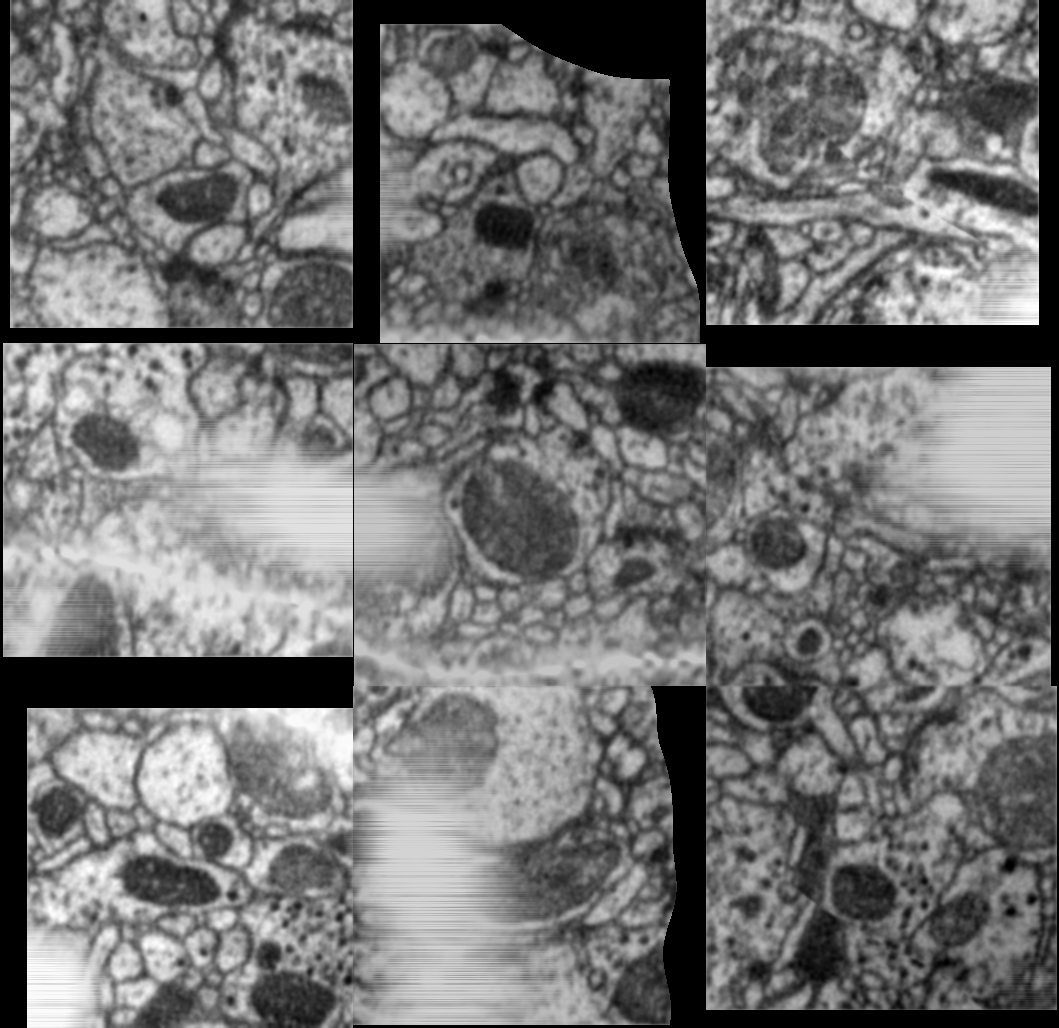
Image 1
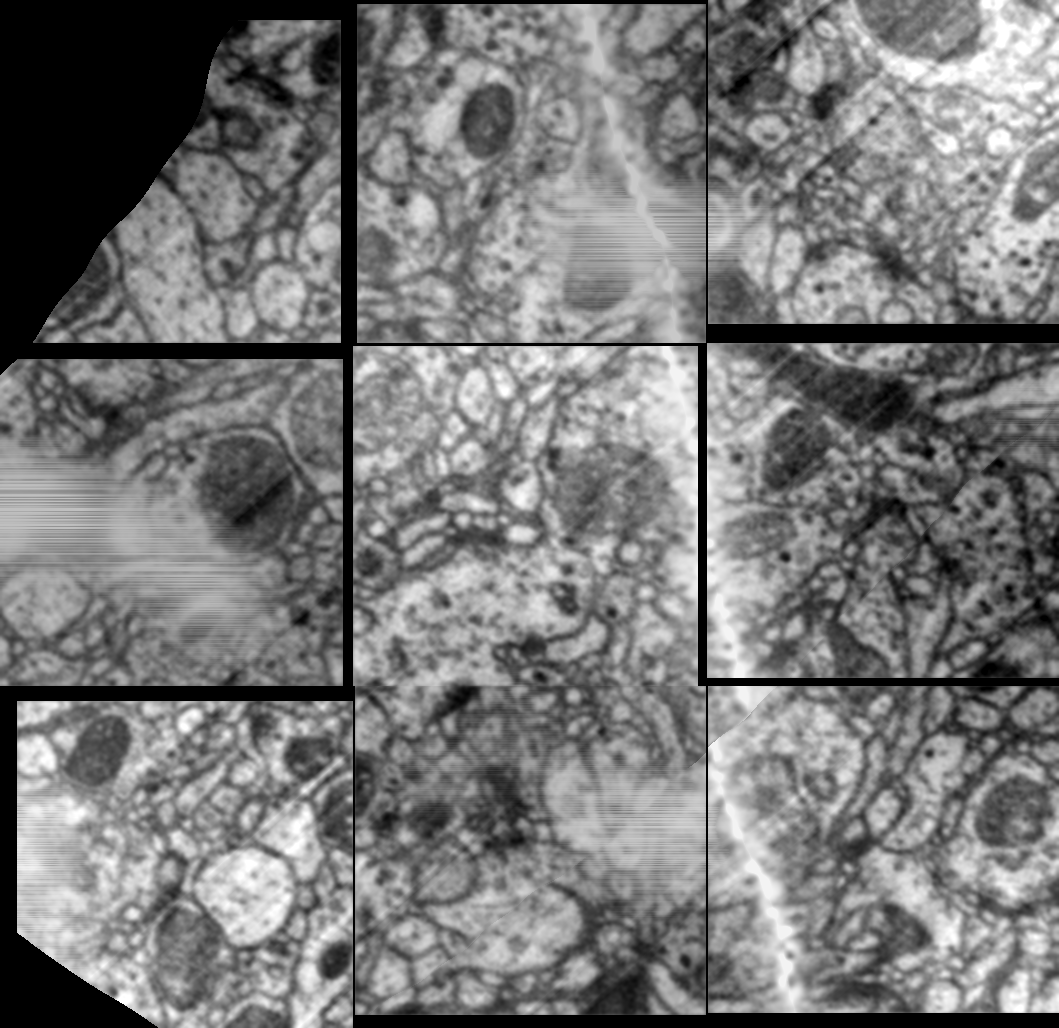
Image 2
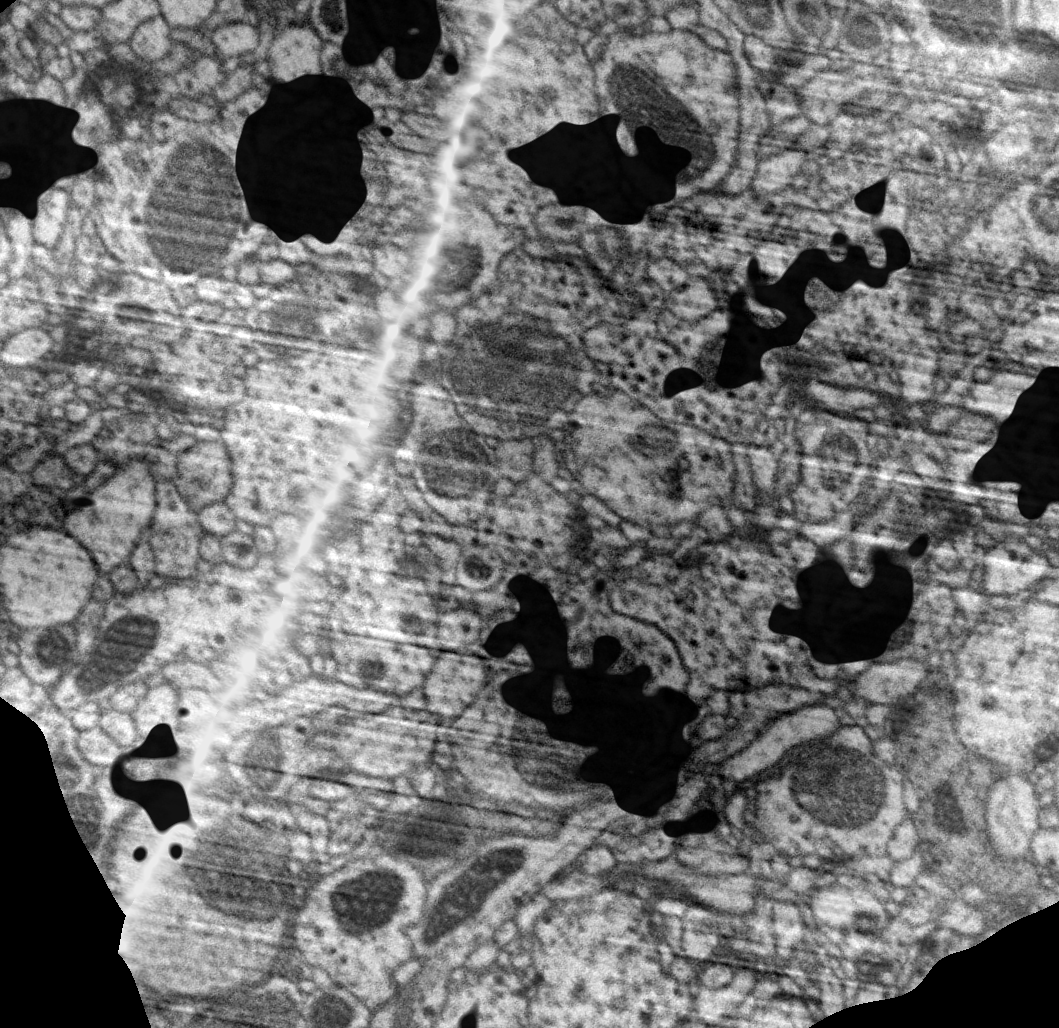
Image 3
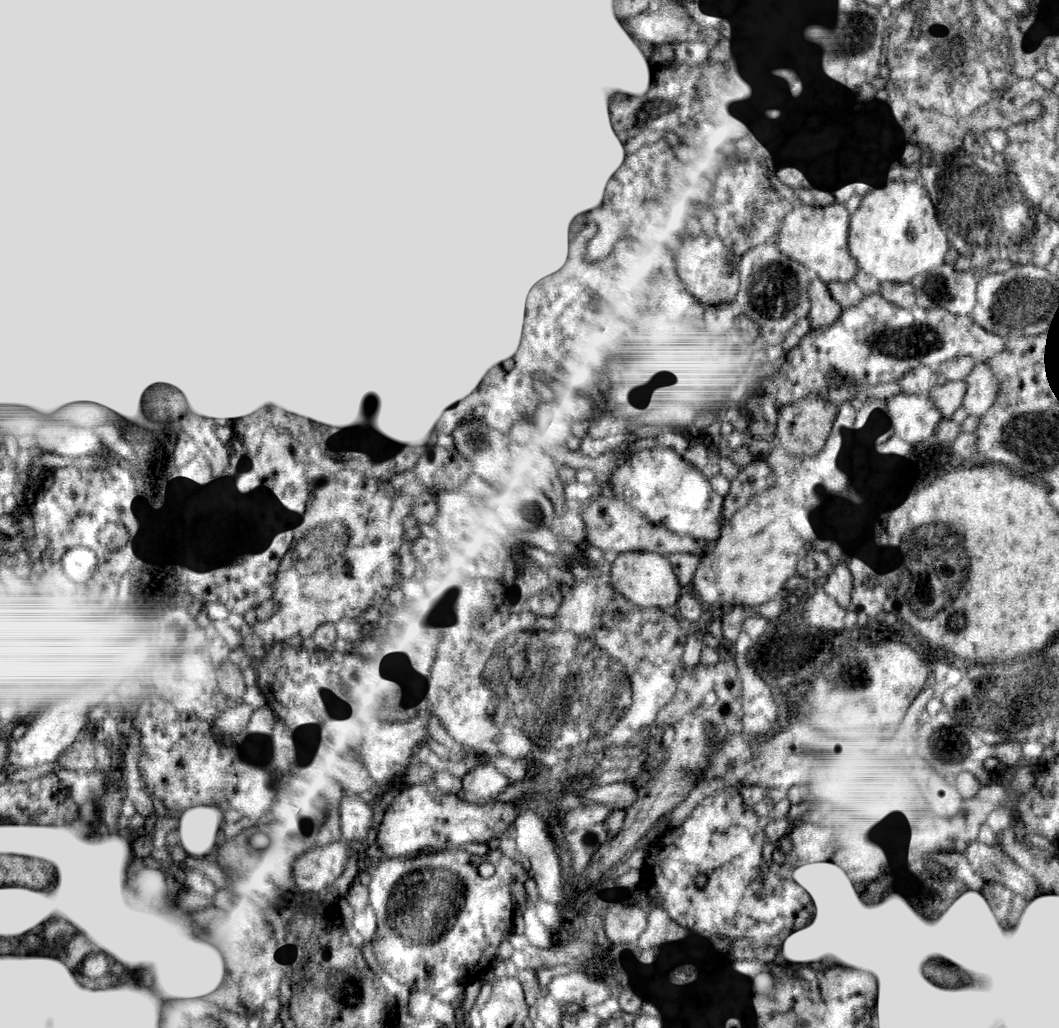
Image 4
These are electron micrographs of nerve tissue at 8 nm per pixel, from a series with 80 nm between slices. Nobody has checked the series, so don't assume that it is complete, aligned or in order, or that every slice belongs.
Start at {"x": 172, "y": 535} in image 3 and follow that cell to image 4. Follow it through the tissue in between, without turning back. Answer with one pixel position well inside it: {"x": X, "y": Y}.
{"x": 773, "y": 290}

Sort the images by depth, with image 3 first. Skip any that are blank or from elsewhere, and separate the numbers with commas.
3, 1, 4, 2

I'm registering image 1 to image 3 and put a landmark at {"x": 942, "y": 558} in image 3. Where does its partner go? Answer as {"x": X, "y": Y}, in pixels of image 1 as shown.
{"x": 101, "y": 166}

